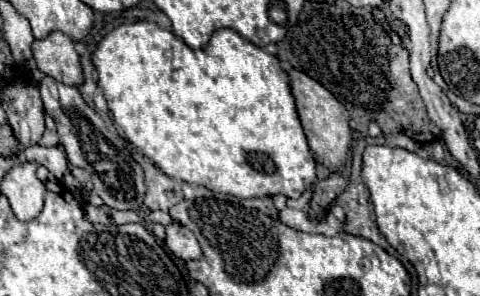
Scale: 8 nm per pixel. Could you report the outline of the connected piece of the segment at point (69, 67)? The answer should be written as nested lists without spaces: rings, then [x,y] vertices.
[[[51,31],[45,39],[35,39],[31,51],[43,75],[57,77],[57,81],[65,81],[67,85],[79,85],[83,81],[75,43],[65,33]]]

